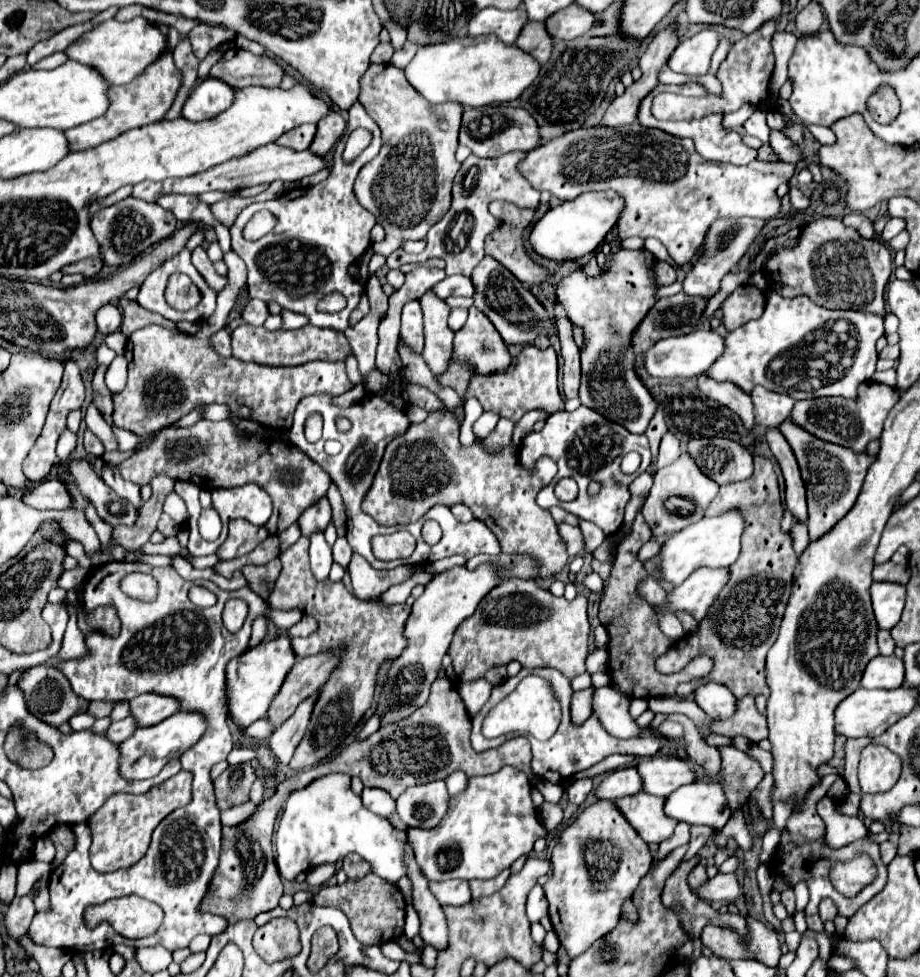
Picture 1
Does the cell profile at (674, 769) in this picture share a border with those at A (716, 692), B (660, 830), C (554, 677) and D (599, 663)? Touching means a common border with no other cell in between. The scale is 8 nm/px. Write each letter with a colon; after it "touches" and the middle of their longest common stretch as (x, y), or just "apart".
A: apart
B: touches (652, 794)
C: touches (647, 756)
D: apart

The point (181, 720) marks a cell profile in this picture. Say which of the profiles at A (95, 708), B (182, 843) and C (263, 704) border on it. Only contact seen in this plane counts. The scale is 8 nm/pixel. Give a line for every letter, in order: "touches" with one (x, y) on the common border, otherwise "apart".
A: apart
B: touches (205, 729)
C: apart

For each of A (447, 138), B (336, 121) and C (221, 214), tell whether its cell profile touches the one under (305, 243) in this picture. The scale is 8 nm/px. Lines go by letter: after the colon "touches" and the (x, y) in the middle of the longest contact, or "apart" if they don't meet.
A: touches (368, 162)
B: touches (344, 132)
C: touches (242, 210)

